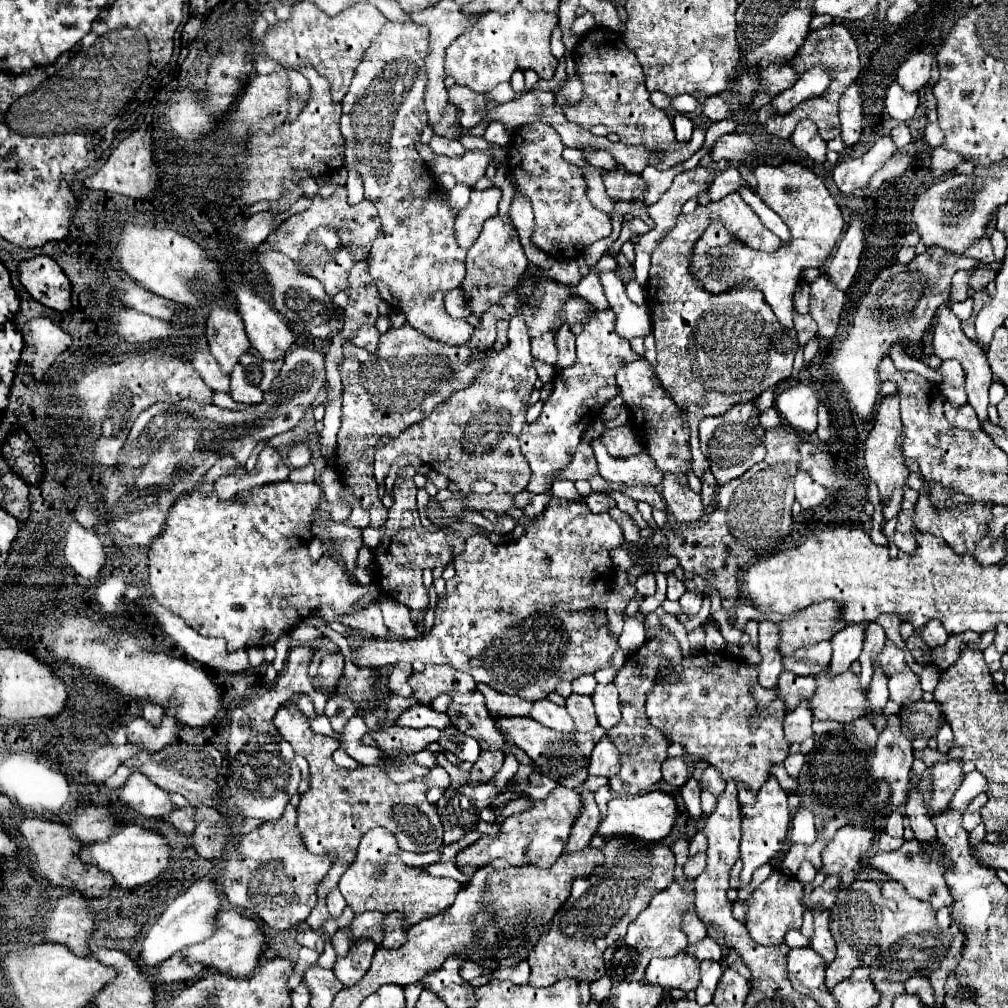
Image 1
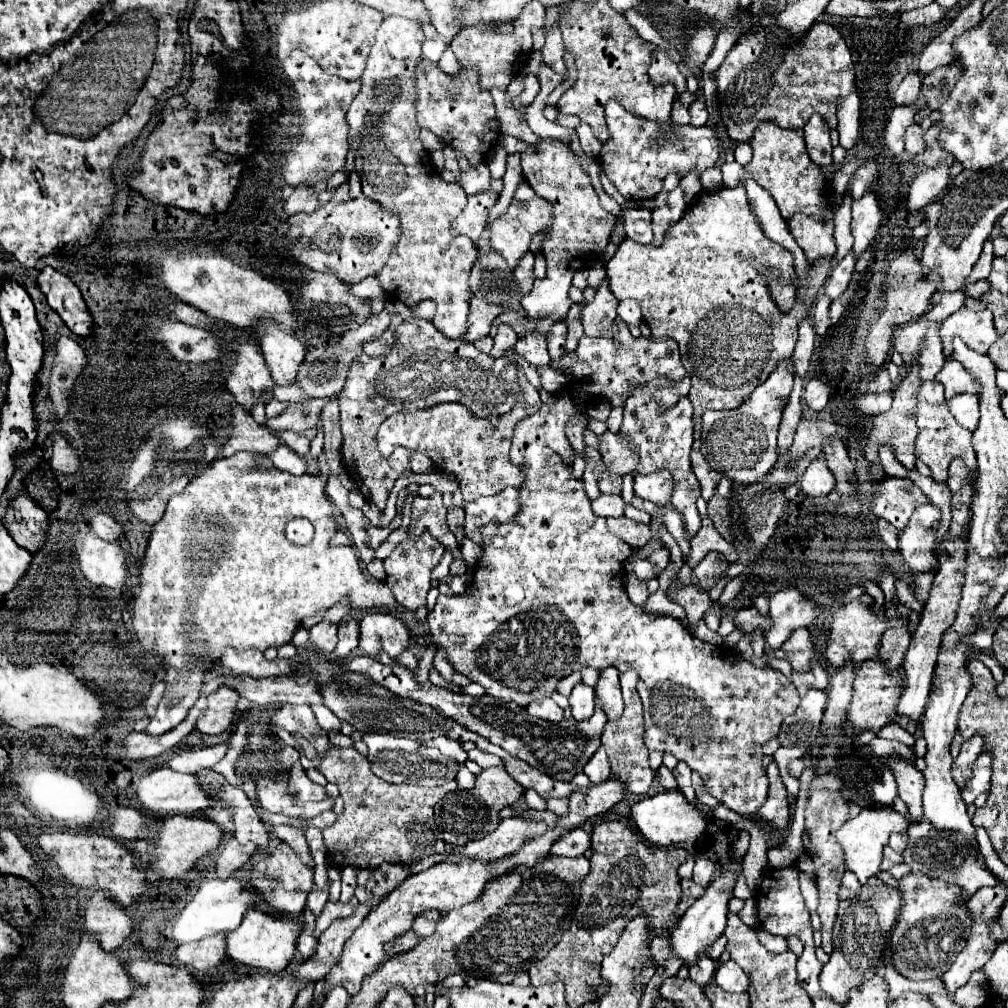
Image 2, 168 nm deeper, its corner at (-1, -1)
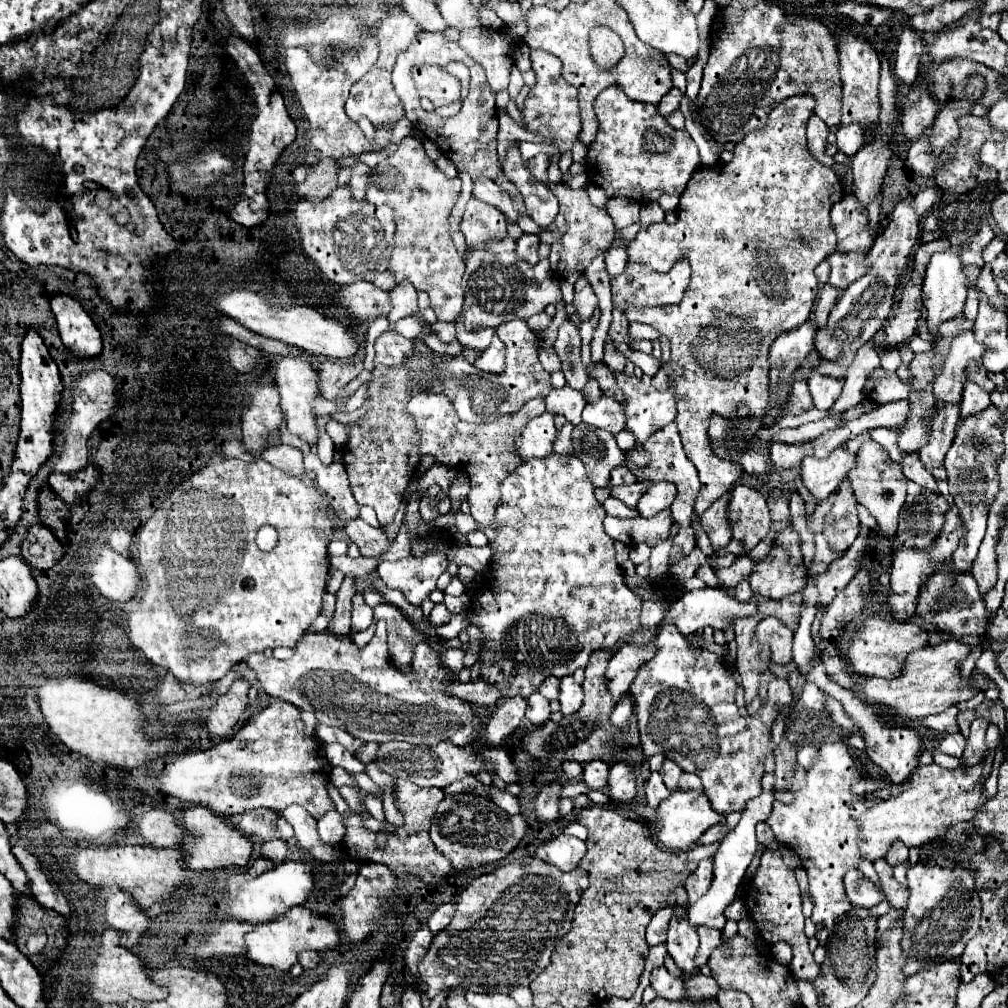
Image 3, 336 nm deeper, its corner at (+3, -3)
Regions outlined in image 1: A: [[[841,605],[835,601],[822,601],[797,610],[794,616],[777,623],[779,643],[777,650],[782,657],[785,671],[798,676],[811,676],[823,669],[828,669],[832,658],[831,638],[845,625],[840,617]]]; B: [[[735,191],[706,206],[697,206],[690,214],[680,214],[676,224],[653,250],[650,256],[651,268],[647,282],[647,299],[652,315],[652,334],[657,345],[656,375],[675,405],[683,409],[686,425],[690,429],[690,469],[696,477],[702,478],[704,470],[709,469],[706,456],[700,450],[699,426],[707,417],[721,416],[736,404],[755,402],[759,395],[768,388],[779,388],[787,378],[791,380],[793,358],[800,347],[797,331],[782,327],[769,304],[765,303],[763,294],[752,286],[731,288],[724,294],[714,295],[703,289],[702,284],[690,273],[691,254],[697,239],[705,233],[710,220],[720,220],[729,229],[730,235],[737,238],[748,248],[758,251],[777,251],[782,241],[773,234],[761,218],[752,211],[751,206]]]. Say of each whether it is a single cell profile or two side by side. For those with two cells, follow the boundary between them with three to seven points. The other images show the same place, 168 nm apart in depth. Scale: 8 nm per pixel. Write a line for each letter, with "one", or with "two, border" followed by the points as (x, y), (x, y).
A: two, border (830, 640), (823, 639), (815, 644), (807, 644), (790, 655), (782, 657)
B: one

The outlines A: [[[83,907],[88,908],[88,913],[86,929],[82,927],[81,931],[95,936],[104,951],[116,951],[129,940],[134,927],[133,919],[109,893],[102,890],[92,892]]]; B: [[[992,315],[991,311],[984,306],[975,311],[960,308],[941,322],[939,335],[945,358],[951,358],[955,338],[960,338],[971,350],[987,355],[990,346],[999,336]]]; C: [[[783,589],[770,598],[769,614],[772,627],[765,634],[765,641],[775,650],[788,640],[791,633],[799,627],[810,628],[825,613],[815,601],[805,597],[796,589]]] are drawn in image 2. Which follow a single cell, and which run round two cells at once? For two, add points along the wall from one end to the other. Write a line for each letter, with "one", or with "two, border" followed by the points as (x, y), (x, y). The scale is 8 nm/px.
A: one
B: one
C: one

